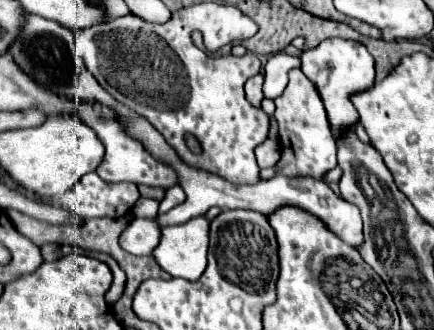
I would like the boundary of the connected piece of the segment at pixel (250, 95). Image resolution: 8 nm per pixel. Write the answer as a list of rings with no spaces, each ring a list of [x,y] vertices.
[[[256,74],[254,78],[250,78],[250,82],[246,82],[246,98],[248,98],[248,102],[254,108],[260,108],[260,102],[264,98],[264,94],[262,94],[262,82],[264,82],[262,74]]]

